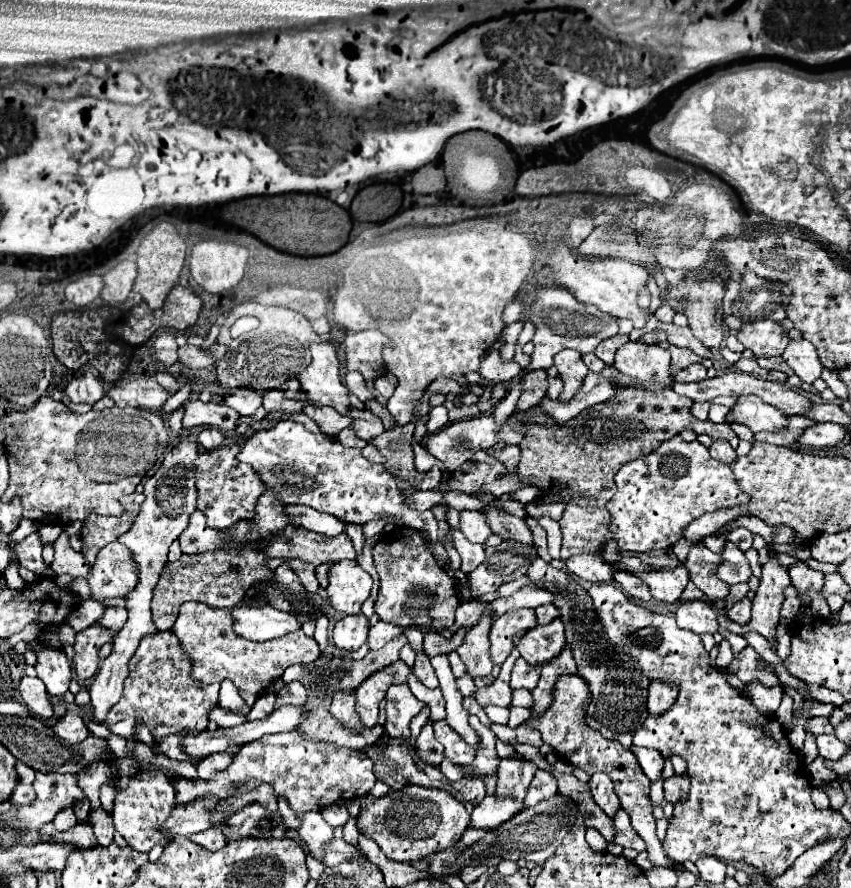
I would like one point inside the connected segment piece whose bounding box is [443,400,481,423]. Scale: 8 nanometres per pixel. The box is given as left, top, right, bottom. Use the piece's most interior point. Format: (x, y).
(463, 412)

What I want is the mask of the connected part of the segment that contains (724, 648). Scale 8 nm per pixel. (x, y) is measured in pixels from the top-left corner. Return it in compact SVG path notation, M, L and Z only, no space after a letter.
M723 640L723 642L719 644L717 668L719 668L719 670L727 670L727 668L729 668L729 664L731 664L731 660L733 660L733 652L731 652L731 646L729 646L729 642L727 642L727 640Z

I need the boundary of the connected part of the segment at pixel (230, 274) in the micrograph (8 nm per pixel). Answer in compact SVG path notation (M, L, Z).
M203 240L193 246L189 268L193 280L203 290L219 294L241 282L247 258L249 252L245 246L221 240Z

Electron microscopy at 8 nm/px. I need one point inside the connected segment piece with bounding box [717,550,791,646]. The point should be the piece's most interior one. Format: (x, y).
(765, 606)

